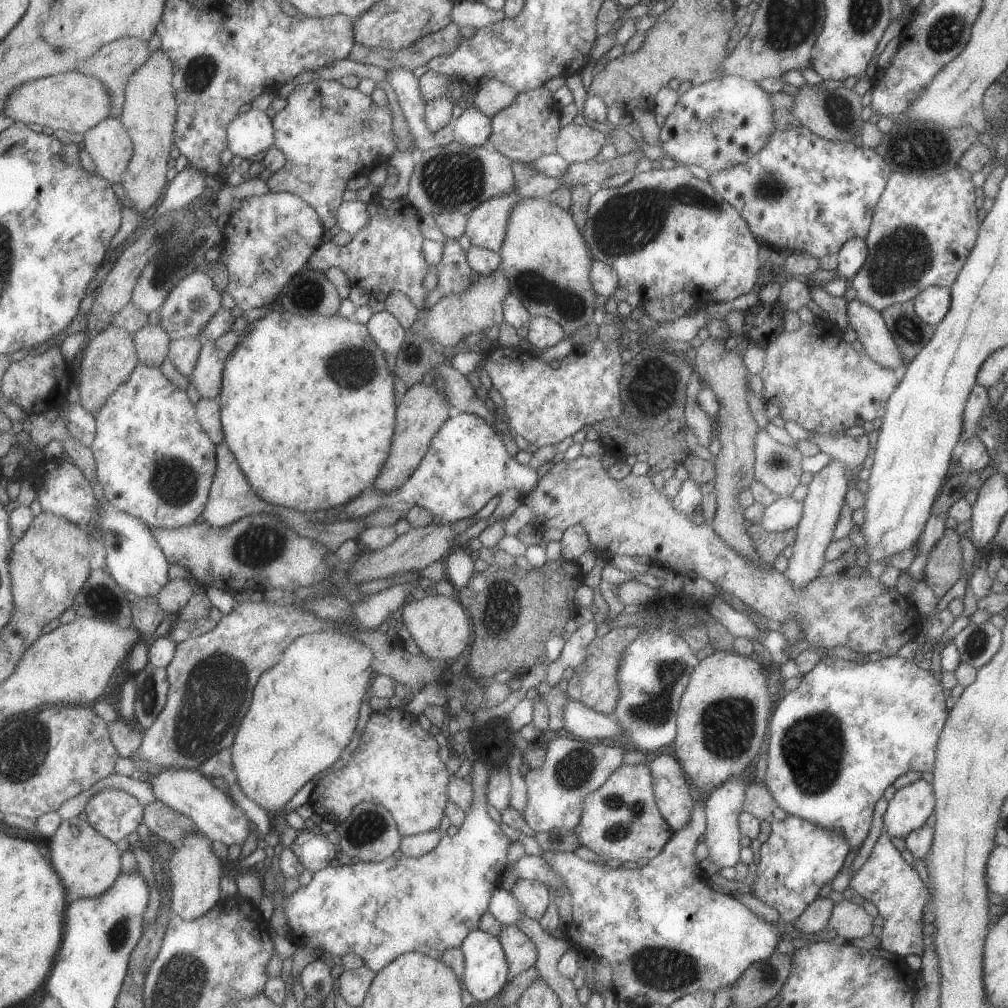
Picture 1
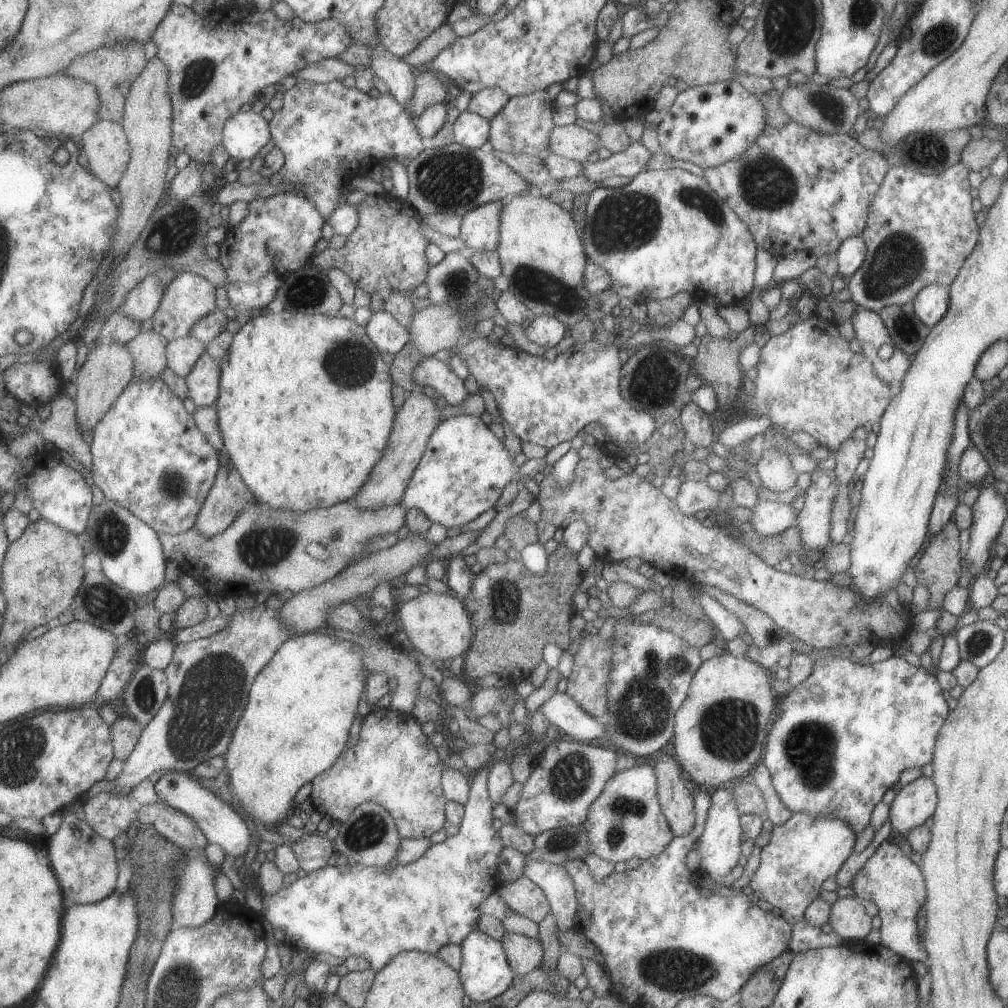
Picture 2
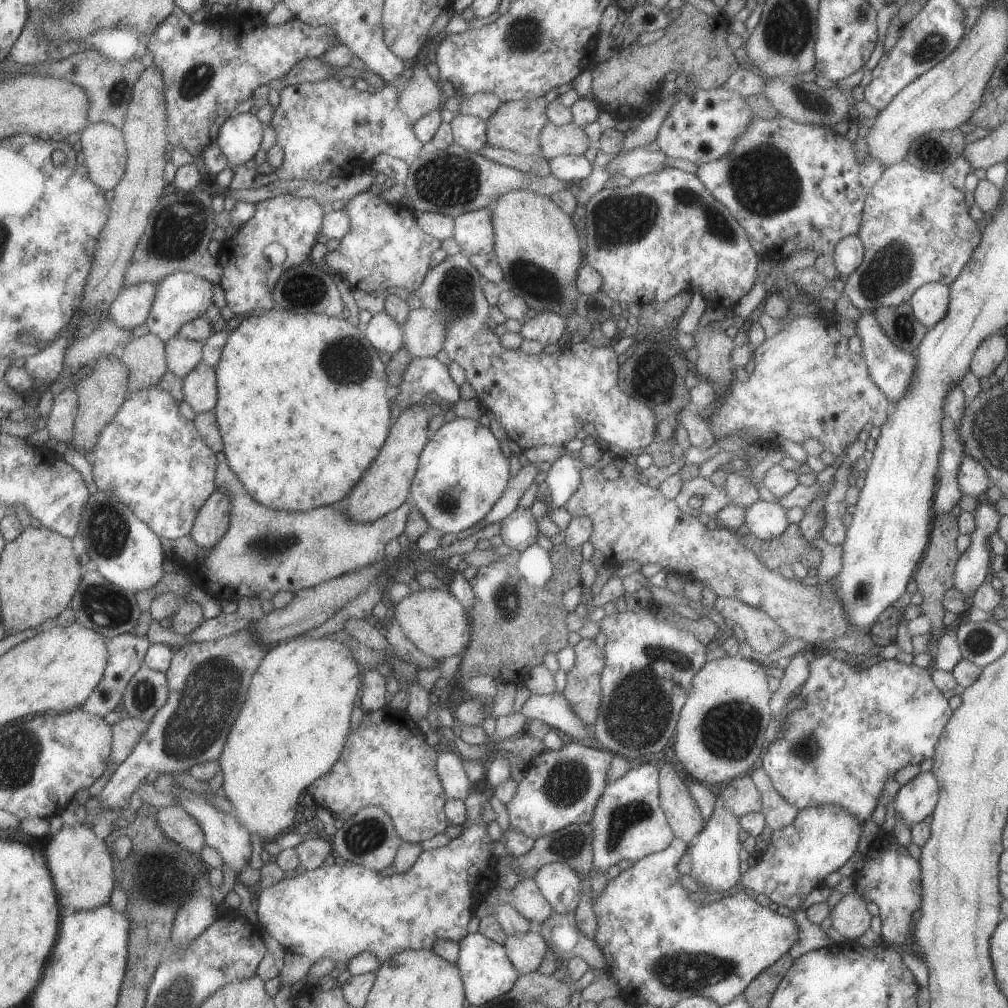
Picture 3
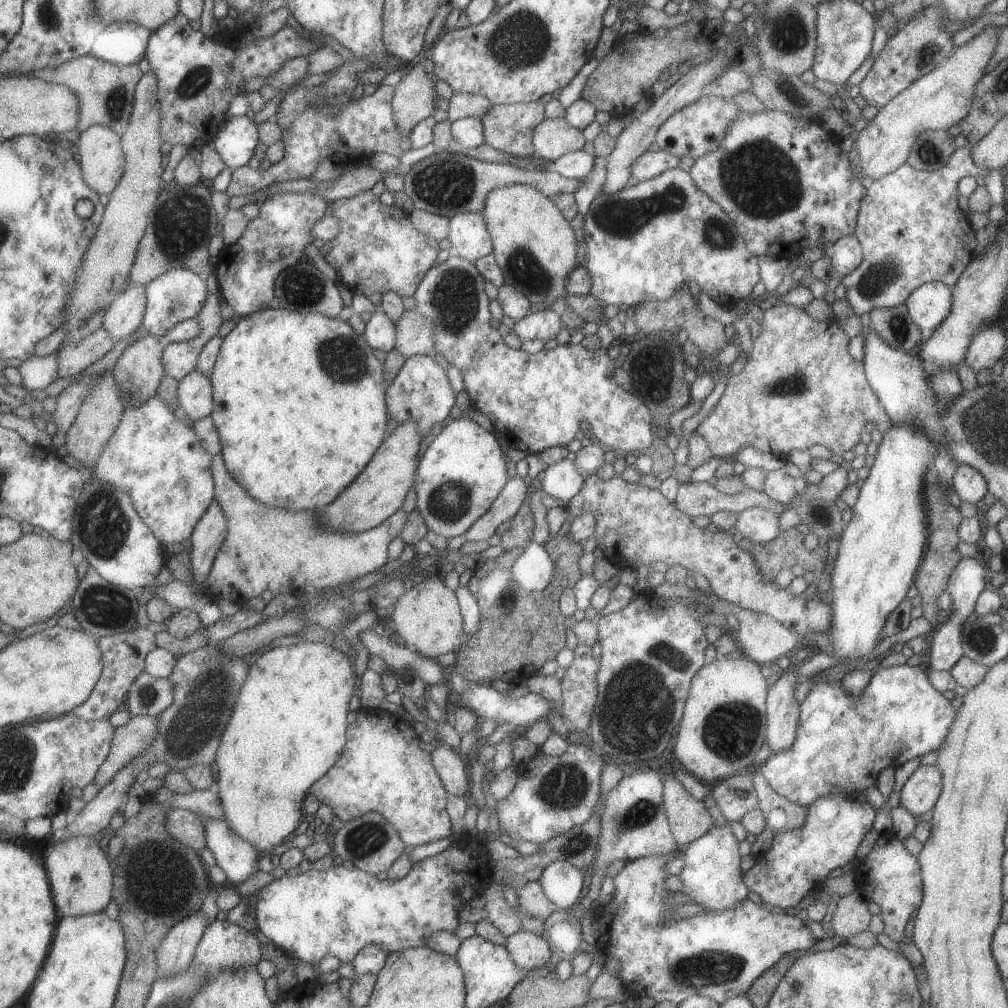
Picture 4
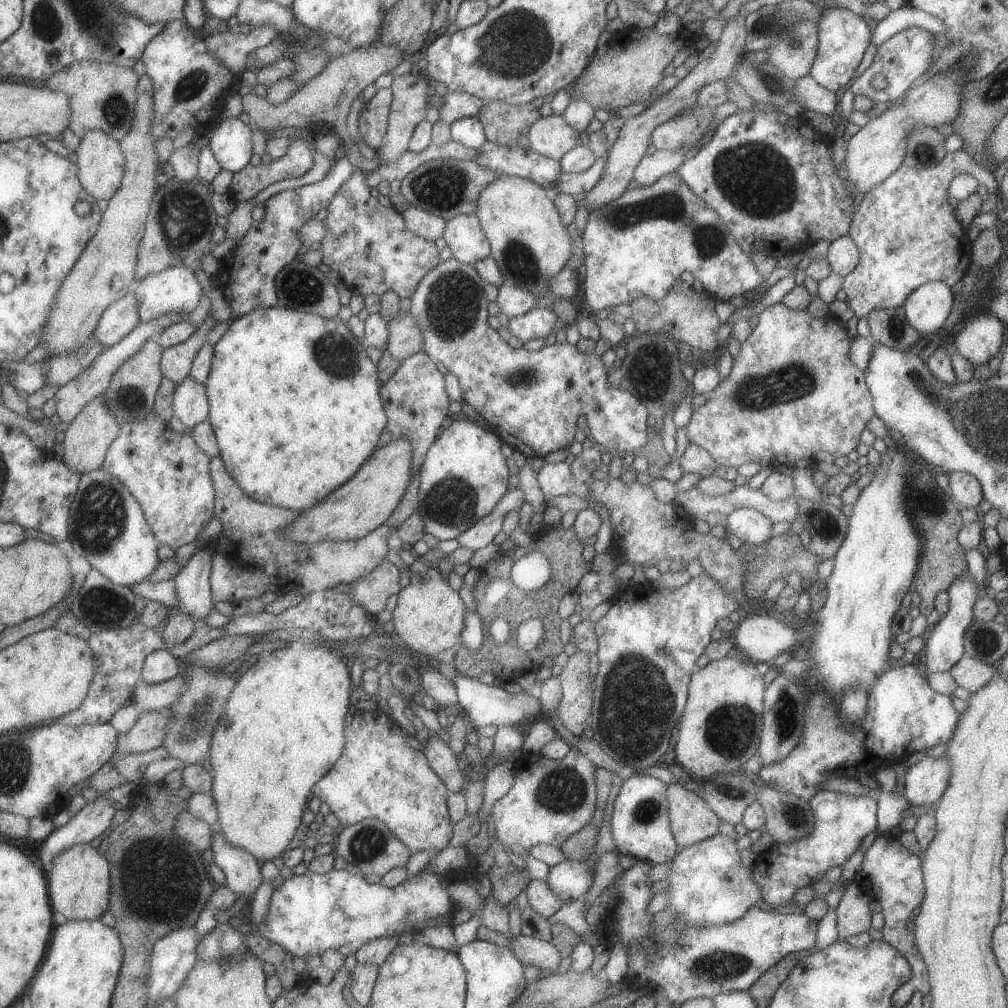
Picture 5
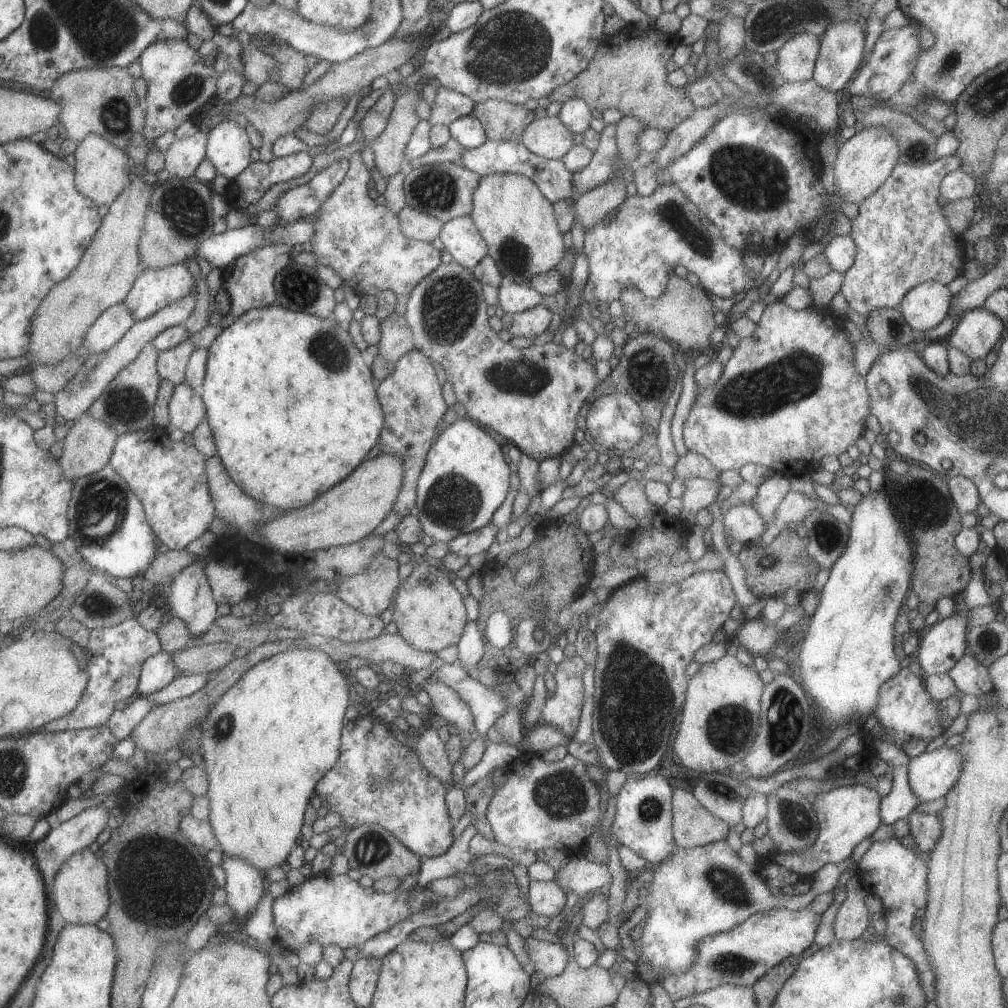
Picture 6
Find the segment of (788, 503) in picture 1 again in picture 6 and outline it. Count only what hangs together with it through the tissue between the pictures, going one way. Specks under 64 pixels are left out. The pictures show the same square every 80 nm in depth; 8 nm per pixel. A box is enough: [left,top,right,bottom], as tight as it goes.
[722,504,766,546]

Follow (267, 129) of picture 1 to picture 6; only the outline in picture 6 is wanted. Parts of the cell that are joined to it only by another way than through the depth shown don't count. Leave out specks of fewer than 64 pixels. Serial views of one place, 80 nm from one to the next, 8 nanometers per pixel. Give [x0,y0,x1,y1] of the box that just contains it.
[204,117,251,179]

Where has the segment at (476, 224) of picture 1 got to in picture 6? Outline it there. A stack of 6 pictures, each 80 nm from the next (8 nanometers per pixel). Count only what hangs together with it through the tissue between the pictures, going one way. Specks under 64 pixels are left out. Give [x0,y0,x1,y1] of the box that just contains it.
[438,215,488,271]

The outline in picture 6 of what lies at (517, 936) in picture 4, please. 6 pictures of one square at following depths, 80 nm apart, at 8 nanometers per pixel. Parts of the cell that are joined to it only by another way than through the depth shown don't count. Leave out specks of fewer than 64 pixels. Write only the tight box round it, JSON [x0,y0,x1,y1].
[523,936,568,977]

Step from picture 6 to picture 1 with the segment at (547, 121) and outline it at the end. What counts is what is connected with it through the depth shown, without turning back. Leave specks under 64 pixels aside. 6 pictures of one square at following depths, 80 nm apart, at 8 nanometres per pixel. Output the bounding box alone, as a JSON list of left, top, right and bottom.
[556,123,606,163]

